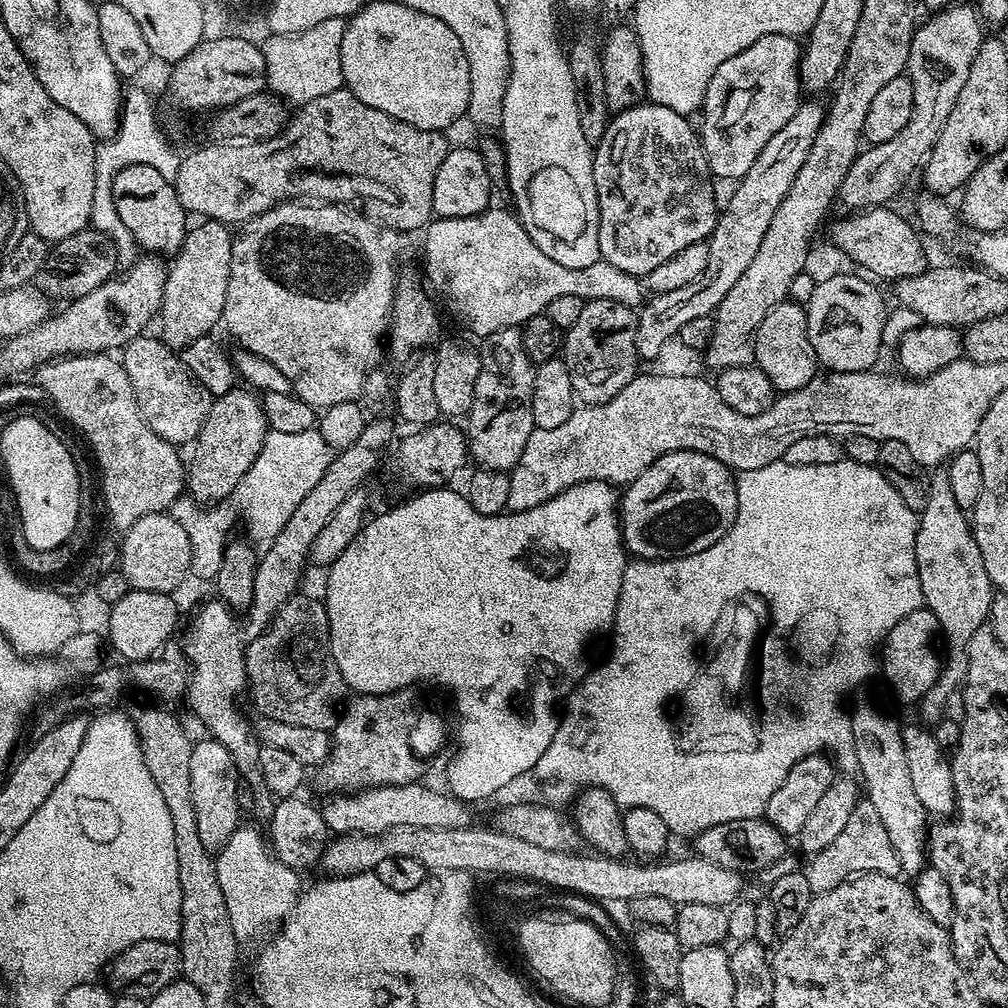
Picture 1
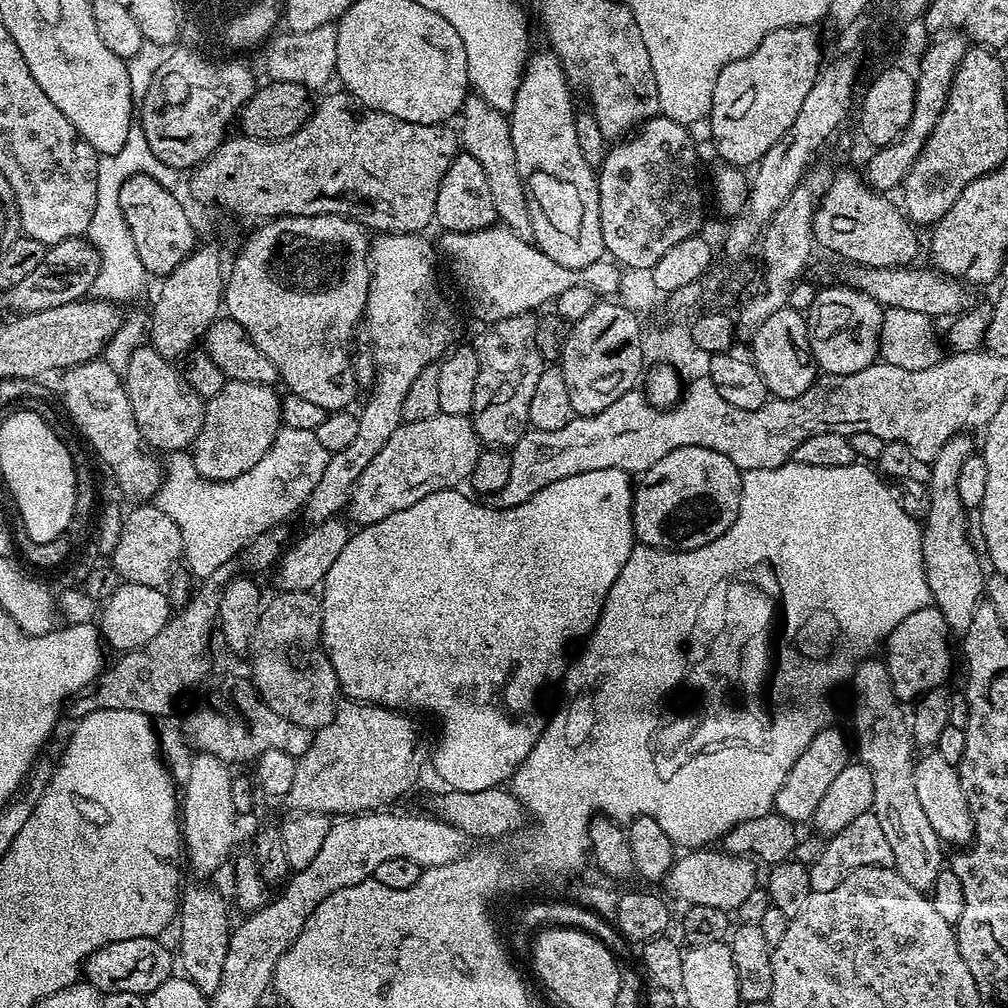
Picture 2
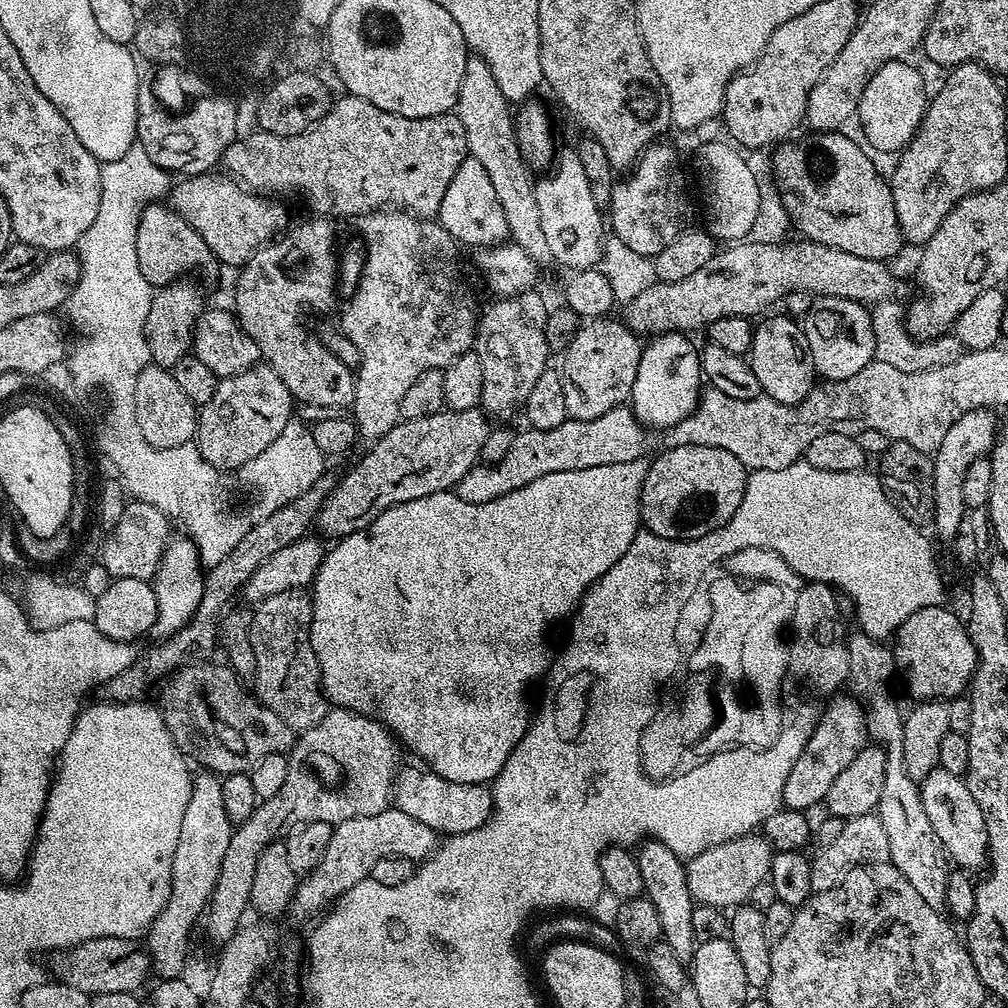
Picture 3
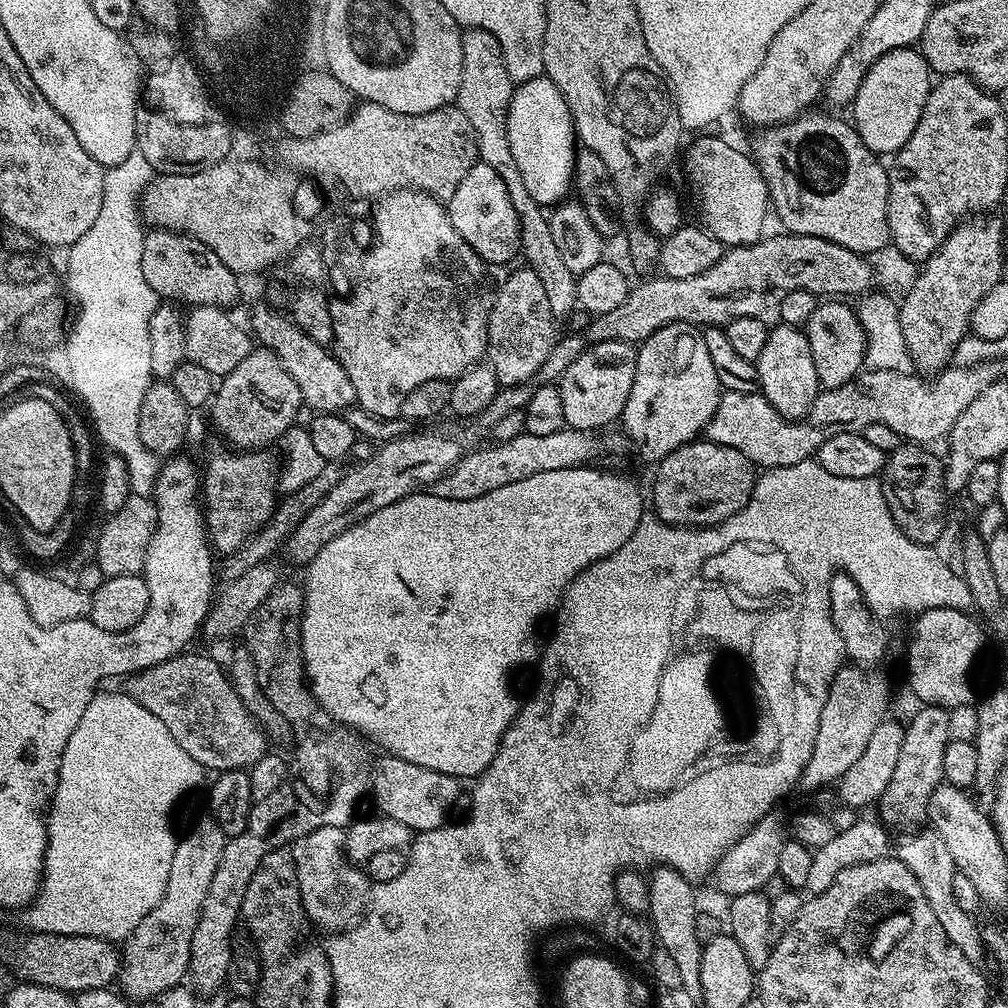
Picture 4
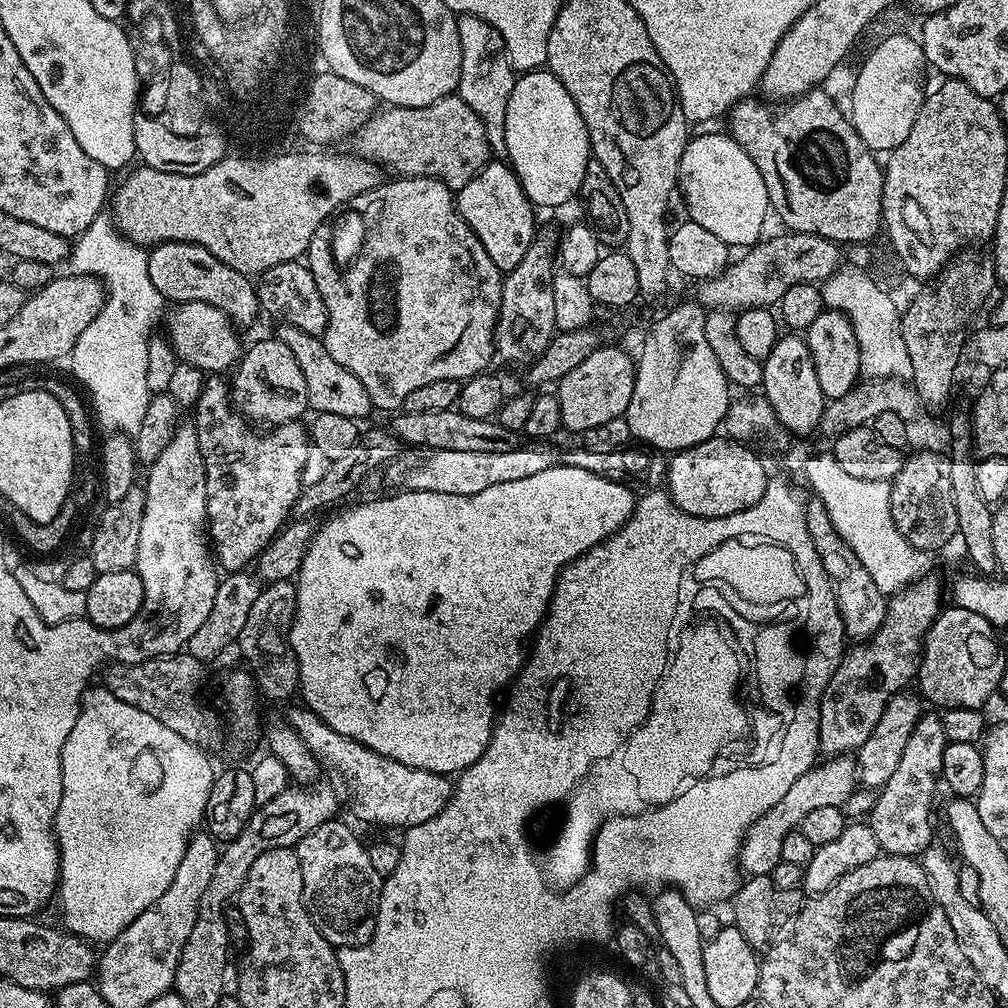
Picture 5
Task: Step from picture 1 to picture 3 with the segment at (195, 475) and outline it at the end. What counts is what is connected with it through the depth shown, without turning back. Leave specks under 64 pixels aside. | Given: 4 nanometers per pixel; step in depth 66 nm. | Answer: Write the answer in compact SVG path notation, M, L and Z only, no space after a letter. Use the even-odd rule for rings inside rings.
M259 364L242 374L221 377L214 397L197 413L197 448L204 460L219 471L241 469L282 434L293 419L295 406L286 384L268 365Z

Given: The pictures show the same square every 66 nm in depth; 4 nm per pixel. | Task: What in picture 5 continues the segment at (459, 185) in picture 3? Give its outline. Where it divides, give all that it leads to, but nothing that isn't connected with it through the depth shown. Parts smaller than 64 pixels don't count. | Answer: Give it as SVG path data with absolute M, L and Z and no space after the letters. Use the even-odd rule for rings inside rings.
M507 163L485 164L483 170L474 174L466 186L462 186L455 193L456 210L461 218L470 226L470 230L482 242L486 254L490 254L490 262L498 266L502 274L514 270L522 261L527 248L536 239L537 209L529 202L524 187L520 185L515 173Z

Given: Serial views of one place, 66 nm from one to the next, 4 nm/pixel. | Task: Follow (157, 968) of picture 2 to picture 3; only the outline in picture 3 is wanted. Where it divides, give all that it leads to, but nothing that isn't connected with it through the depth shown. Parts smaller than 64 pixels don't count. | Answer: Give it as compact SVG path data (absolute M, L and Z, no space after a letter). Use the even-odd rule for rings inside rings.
M117 936L87 939L86 942L58 952L54 957L54 972L59 981L82 990L89 996L101 996L108 993L135 993L151 975L151 960L145 949L140 949L132 940Z

